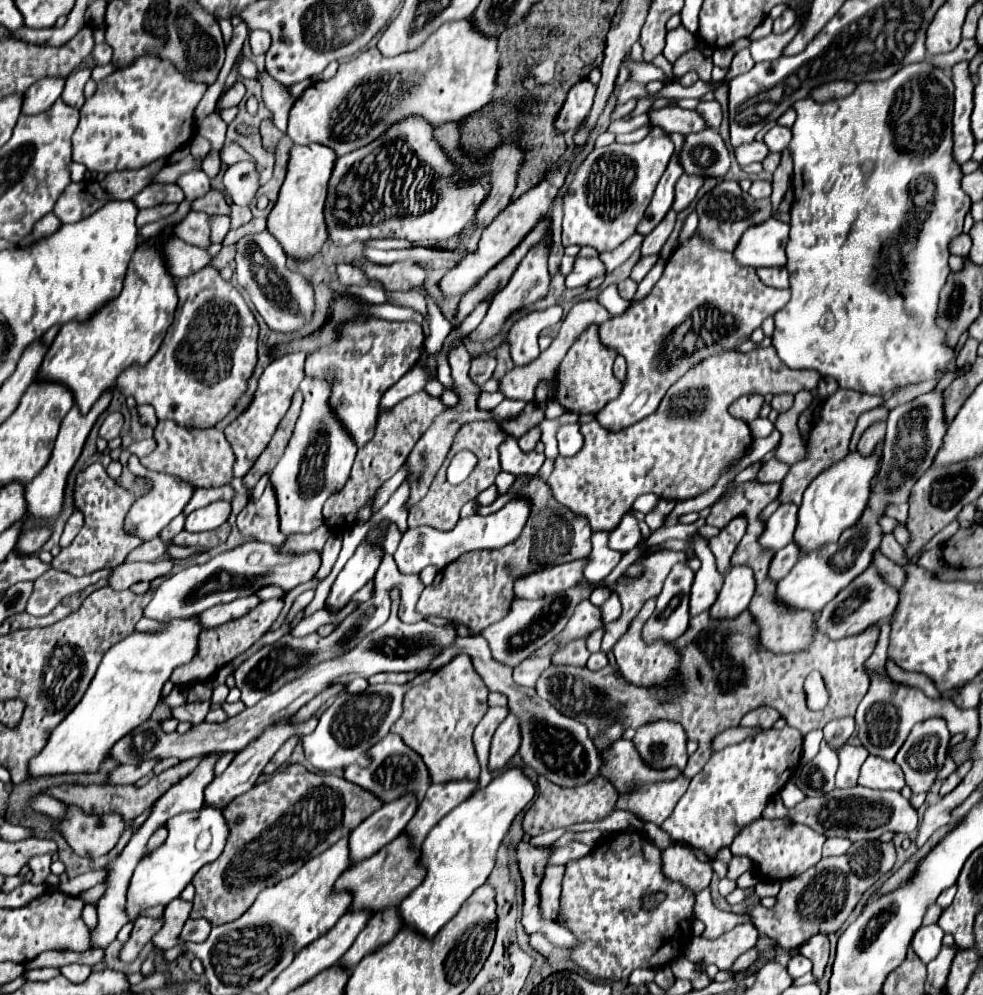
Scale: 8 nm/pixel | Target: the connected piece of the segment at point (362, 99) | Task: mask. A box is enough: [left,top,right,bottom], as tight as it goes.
[287,20,497,156]

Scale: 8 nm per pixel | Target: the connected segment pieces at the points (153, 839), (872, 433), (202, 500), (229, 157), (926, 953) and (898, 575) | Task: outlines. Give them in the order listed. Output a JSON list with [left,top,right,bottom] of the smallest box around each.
[[145,826,168,856],[857,422,886,456],[183,486,235,516],[219,142,255,164],[911,924,943,964],[873,550,907,590]]

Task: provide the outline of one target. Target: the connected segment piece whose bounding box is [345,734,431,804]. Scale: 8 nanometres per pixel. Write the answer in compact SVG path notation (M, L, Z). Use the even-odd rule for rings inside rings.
M395 734L385 736L379 744L375 744L375 748L371 748L371 766L369 768L349 766L345 770L345 780L369 790L381 802L393 802L405 794L415 794L417 802L421 804L427 788L431 786L431 774L427 766L423 764L423 758L415 750L407 748L407 744L403 744L403 740Z

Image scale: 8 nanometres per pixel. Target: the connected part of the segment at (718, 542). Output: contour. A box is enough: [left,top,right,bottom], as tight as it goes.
[709,516,747,574]

